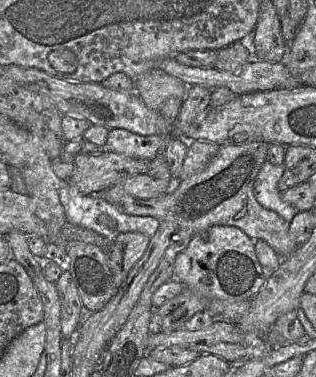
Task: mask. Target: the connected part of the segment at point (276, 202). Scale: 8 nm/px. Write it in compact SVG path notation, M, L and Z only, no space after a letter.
M268 160L264 162L254 181L254 196L264 208L276 212L288 223L297 214L297 210L283 201L278 189L278 182L283 175L284 164L274 165Z

